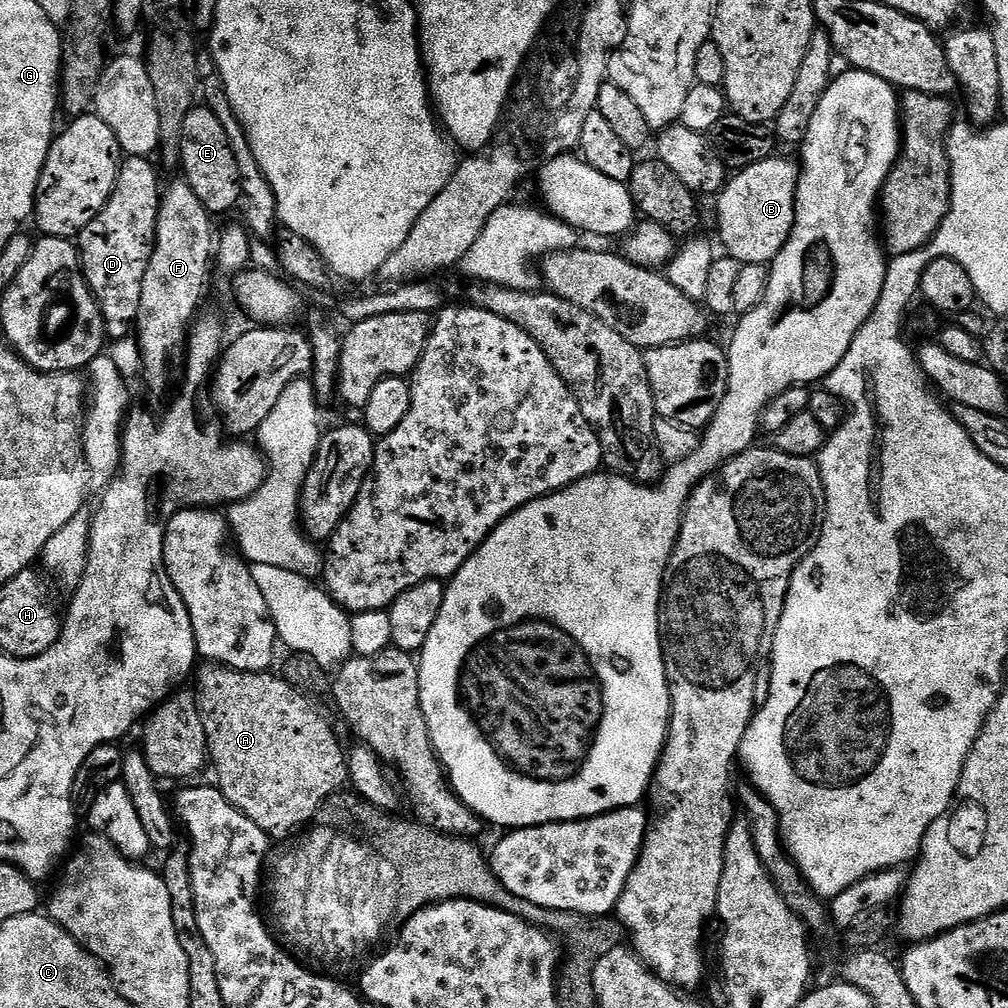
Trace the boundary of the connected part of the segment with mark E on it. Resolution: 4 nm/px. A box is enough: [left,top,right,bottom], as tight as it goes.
[180,106,241,212]

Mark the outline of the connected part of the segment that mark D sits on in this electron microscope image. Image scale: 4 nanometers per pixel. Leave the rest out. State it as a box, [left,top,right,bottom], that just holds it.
[78,156,162,342]

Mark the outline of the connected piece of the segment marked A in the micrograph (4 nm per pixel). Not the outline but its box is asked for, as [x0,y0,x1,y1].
[194,662,348,838]

